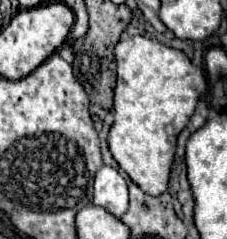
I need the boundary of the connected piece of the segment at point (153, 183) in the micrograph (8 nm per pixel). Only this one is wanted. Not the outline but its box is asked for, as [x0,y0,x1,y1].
[109,35,207,197]

